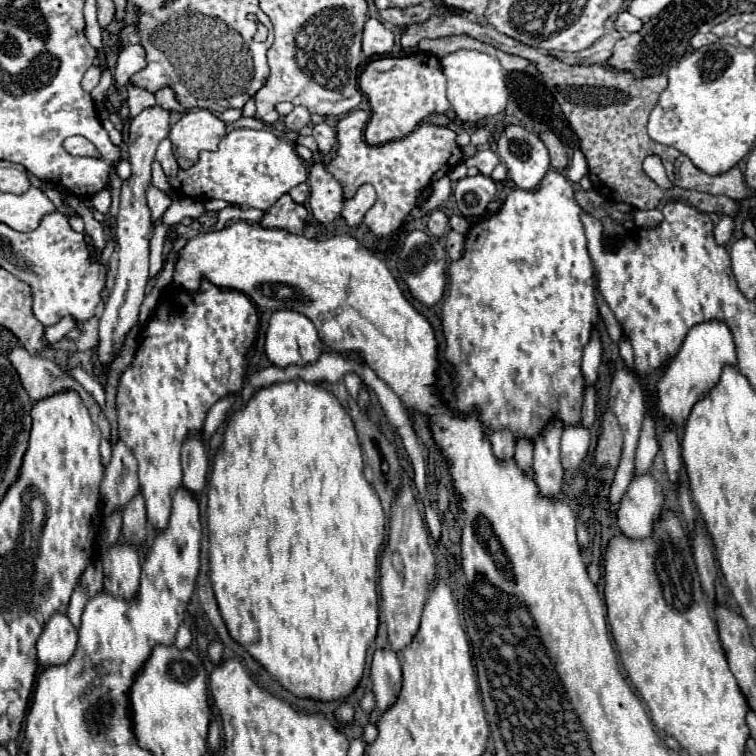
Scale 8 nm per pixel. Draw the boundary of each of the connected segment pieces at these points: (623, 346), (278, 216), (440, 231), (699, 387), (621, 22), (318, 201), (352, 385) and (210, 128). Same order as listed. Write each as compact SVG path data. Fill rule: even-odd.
M622 338L622 340L620 340L620 344L618 344L618 348L620 348L620 356L622 356L622 360L624 360L626 368L628 368L628 370L632 370L632 368L634 368L634 350L632 350L632 346L630 346L628 338Z
M284 194L270 210L266 210L260 226L264 228L286 228L296 234L304 234L308 238L316 238L318 230L314 226L306 226L306 208L302 204L292 202L288 194Z
M432 210L432 214L428 216L428 230L436 236L436 238L442 238L446 236L450 224L448 224L448 216L442 212L442 210Z
M710 320L696 324L684 338L684 344L680 352L674 356L670 366L666 368L664 376L660 378L655 388L655 412L656 416L664 419L674 427L683 426L692 410L692 406L702 400L720 380L722 368L730 364L736 364L736 346L734 336L728 324L720 320Z
M622 10L622 12L616 16L614 28L616 28L618 32L636 32L636 30L642 28L642 24L644 24L644 22L642 22L640 18L636 18L636 16L632 16L630 12Z
M316 164L310 174L306 184L310 186L310 198L308 206L314 214L314 220L322 226L330 224L342 210L342 188L340 184L324 170L322 164Z
M346 374L344 376L344 384L346 384L350 396L358 398L358 392L360 392L360 386L362 386L362 380L358 378L358 374Z
M194 110L194 112L186 112L170 130L170 140L174 146L174 156L180 164L180 168L190 168L192 164L196 164L198 154L202 150L216 150L218 142L226 136L226 124L212 114L210 110Z

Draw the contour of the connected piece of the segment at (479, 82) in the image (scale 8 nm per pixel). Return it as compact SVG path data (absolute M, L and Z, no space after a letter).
M458 50L440 58L442 72L448 80L448 102L452 104L456 116L464 122L478 122L488 116L504 112L508 102L506 76L500 62L494 56L476 50Z

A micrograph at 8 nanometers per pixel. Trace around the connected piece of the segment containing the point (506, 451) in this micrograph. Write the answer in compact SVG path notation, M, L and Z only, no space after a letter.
M496 430L490 436L492 442L492 450L498 458L512 458L514 456L514 446L516 446L516 438L510 430Z

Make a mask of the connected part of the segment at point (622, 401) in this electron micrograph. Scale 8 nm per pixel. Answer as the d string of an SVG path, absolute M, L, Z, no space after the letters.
M618 370L612 378L612 386L610 386L610 396L608 396L608 406L610 410L616 414L616 418L623 432L623 448L622 460L616 468L616 476L610 485L609 499L610 499L610 512L616 514L622 496L628 488L628 484L632 482L632 470L634 470L634 452L636 452L642 423L644 419L644 396L642 396L642 388L636 380L636 376L628 370Z

